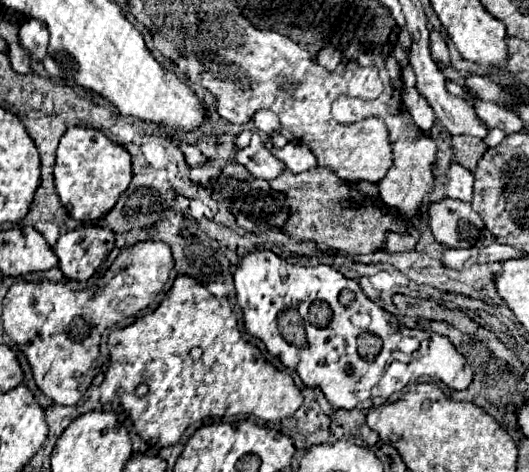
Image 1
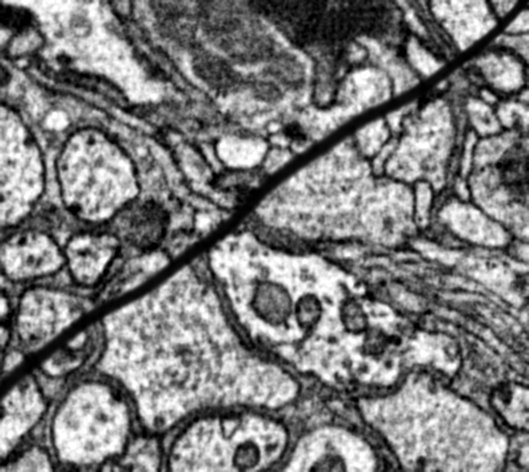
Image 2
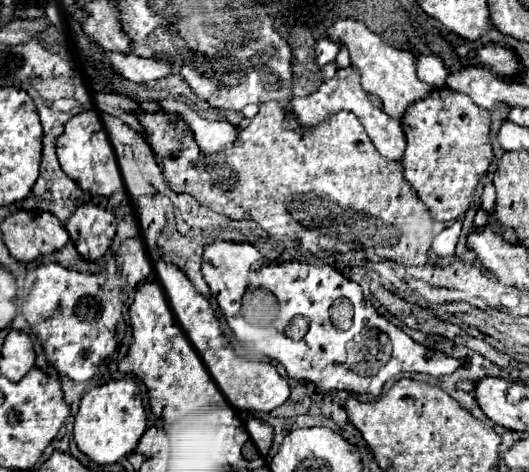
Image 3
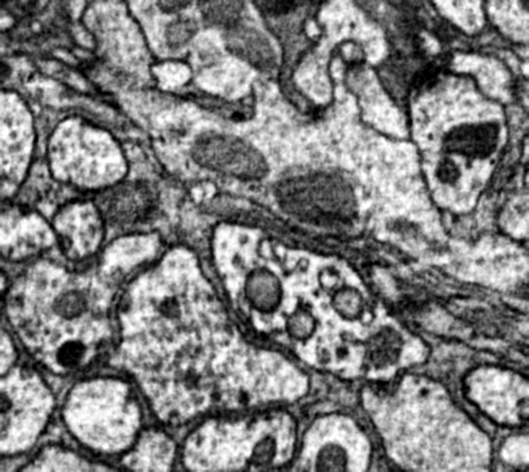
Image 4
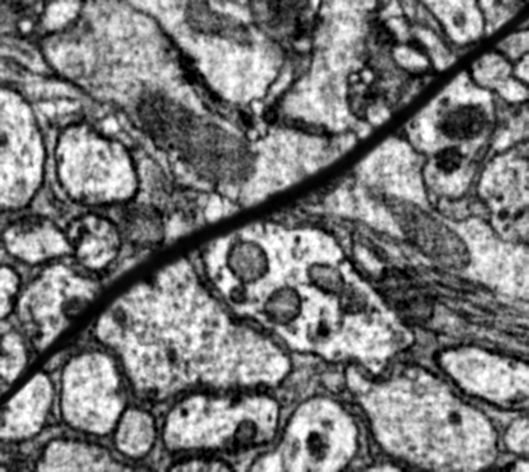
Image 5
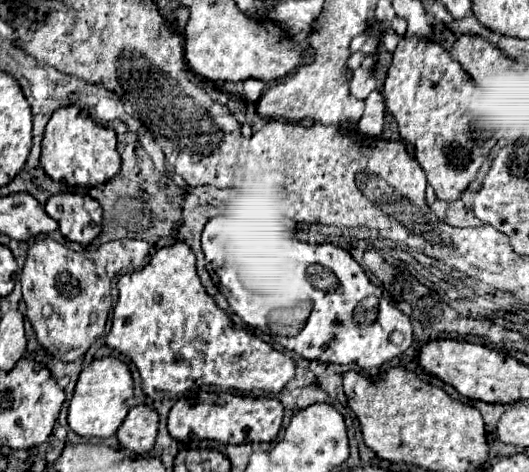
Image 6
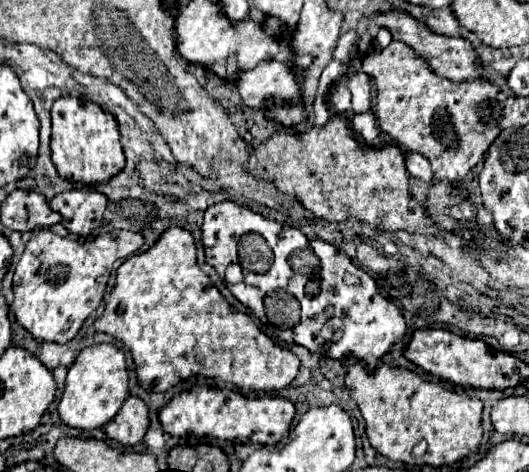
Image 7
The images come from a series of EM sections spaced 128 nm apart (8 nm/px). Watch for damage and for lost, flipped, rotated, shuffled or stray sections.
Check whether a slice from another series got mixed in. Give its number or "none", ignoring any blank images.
none

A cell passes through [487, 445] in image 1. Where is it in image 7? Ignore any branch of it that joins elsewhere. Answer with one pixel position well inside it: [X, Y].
[399, 409]

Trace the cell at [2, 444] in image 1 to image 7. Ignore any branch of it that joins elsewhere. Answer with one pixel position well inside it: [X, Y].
[0, 400]

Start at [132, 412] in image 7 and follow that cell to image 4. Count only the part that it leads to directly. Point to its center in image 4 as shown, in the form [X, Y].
[152, 461]

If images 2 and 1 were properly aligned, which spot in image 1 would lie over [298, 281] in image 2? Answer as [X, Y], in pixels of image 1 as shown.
[309, 290]

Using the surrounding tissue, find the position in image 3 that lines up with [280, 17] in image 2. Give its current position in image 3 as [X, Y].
[271, 11]

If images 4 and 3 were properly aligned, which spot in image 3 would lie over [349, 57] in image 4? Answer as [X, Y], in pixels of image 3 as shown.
[341, 69]

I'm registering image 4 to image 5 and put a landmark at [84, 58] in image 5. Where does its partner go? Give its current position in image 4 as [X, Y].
[83, 59]

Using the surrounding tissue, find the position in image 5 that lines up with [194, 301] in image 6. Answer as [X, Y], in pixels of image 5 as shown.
[182, 278]

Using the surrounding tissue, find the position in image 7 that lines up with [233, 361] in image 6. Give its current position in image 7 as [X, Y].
[235, 359]

